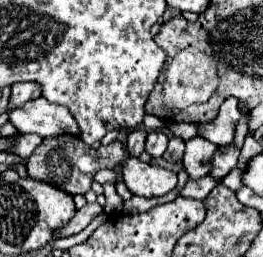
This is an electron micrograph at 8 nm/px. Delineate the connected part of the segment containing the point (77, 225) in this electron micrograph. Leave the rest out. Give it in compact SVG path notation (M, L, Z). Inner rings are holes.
M90 203L90 205L84 205L82 209L78 209L76 213L74 213L74 217L66 223L66 225L62 225L60 229L56 229L54 231L54 237L52 237L52 241L56 241L56 239L62 239L62 237L70 237L70 235L76 235L76 233L80 233L96 215L100 215L104 209L98 205L98 203Z

